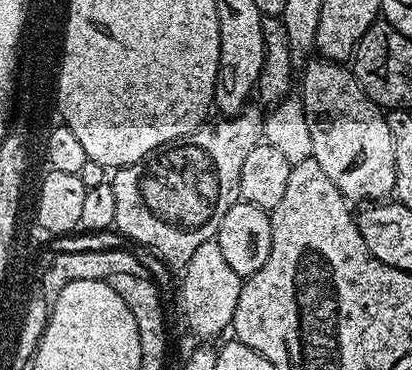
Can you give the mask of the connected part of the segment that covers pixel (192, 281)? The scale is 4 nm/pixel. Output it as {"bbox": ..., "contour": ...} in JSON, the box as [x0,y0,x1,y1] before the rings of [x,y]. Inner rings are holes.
{"bbox":[179,239,242,335],"contour":[[[216,239],[202,241],[198,249],[194,249],[194,257],[182,269],[184,280],[179,280],[180,307],[184,310],[184,319],[188,327],[196,335],[216,335],[219,331],[229,330],[234,309],[238,305],[238,293],[242,276],[234,273],[222,254],[222,245]]]}

